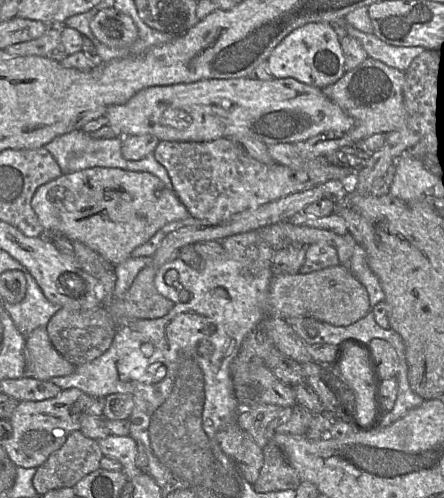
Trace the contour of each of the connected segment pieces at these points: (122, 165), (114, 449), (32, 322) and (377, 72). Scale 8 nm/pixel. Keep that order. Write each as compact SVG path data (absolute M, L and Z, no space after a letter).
M76 129L55 137L44 147L54 157L62 174L69 174L93 167L119 168L127 171L149 172L158 177L168 189L173 191L171 179L166 169L156 160L153 153L146 155L140 160L127 160L122 156L122 143L122 136L97 140L93 139L89 133L84 132L82 129Z
M110 434L96 441L105 457L116 459L122 464L123 472L129 480L139 474L136 465L138 444L132 437Z
M28 270L23 274L26 278L26 294L23 300L17 304L3 301L3 306L18 331L26 339L37 327L47 326L51 317L61 307L46 298Z
M367 57L358 67L345 72L336 83L322 90L352 118L353 127L347 134L354 143L357 143L369 135L387 134L405 124L407 119L404 105L405 77L405 72Z

